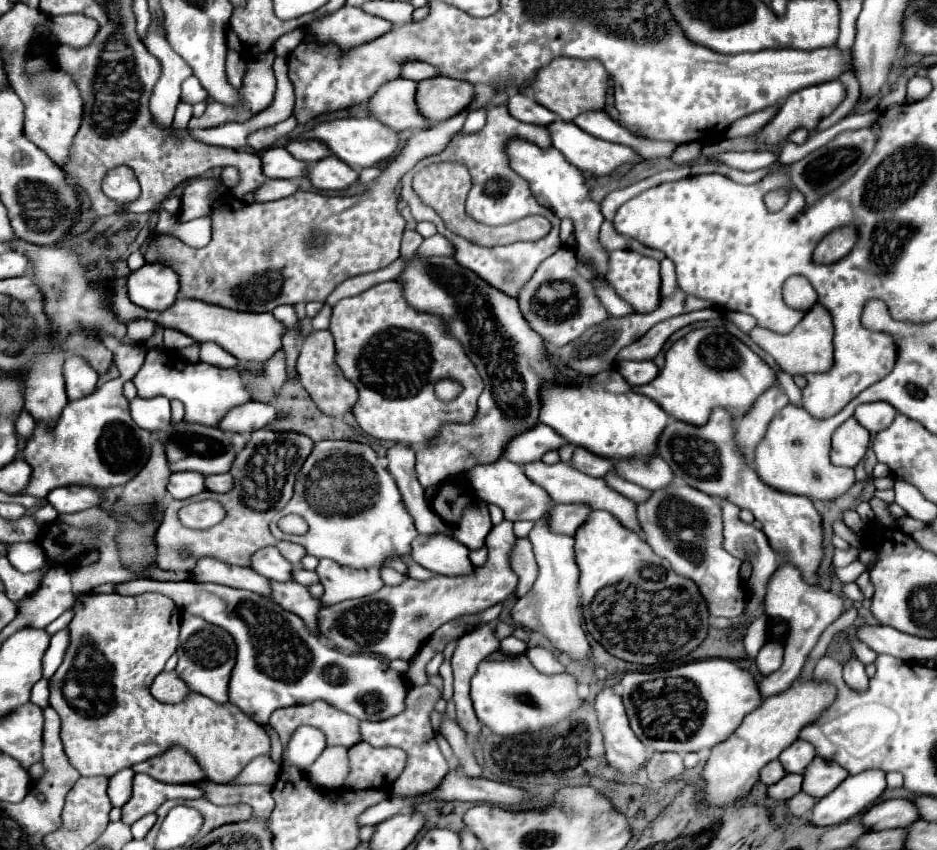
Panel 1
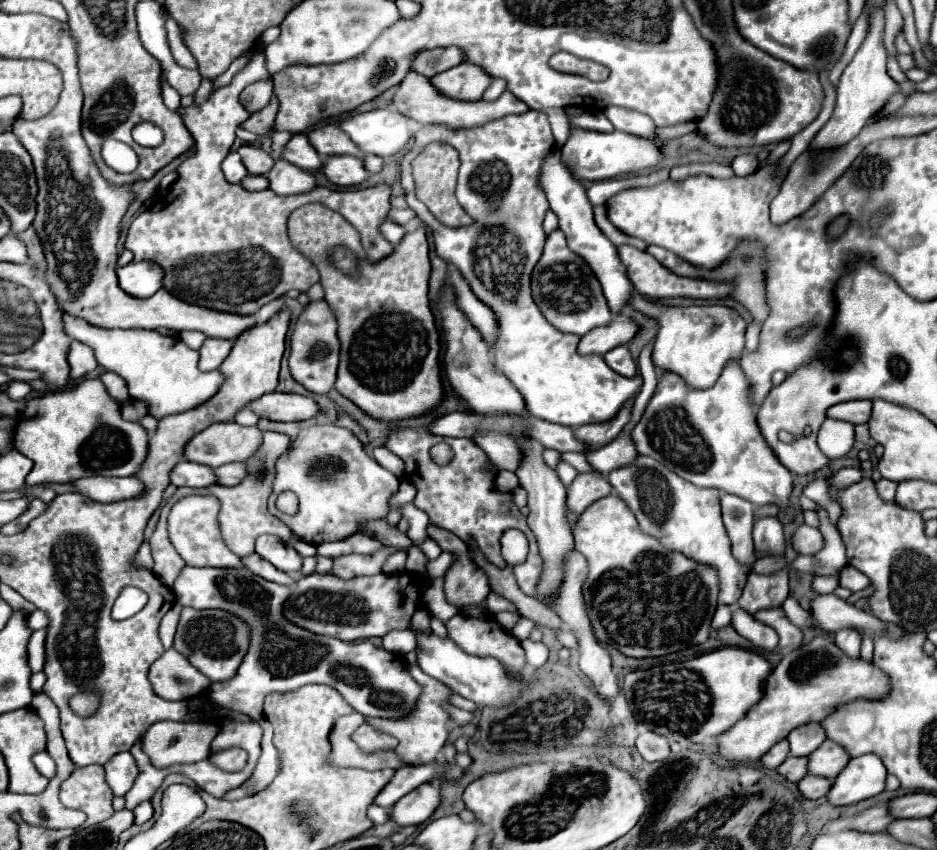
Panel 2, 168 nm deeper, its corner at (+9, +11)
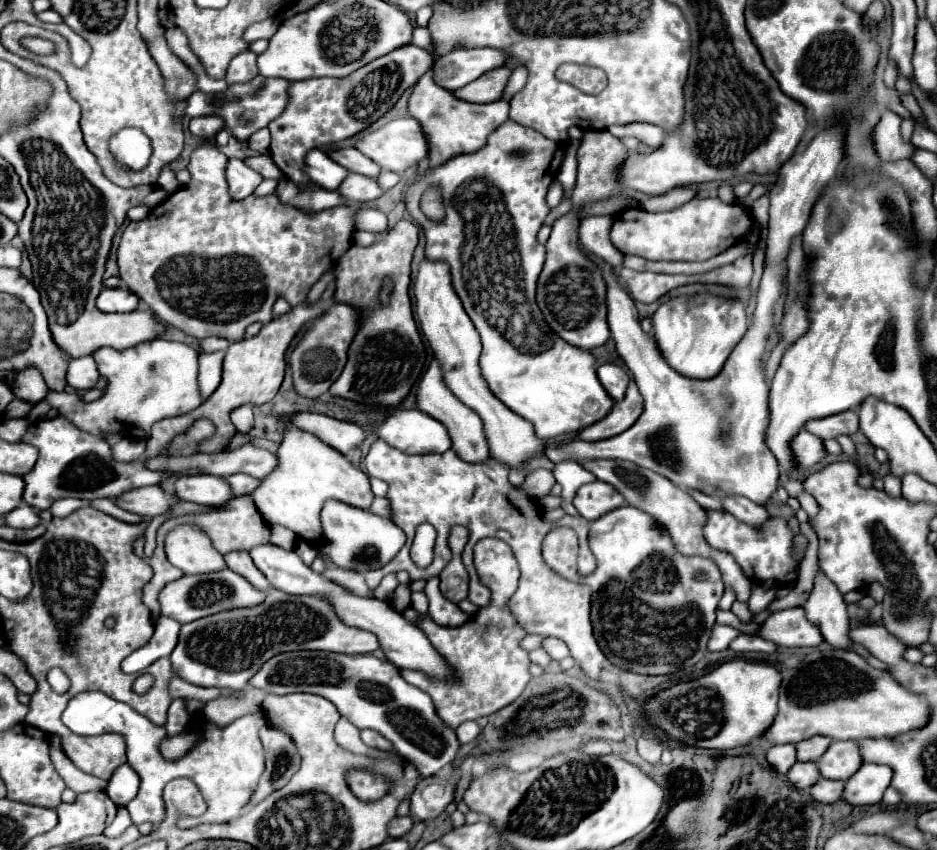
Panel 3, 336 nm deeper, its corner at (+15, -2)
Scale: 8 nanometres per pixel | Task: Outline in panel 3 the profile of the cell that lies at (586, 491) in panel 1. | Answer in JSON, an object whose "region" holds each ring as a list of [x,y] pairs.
{"region":[[[432,359],[432,363],[428,365],[428,369],[424,371],[422,379],[418,381],[418,389],[416,389],[416,407],[422,409],[424,413],[440,419],[450,437],[452,437],[452,449],[456,449],[456,453],[460,453],[460,457],[464,457],[464,461],[484,461],[490,457],[488,451],[488,441],[484,435],[484,425],[482,419],[478,417],[478,413],[474,413],[472,409],[468,409],[444,383],[442,377],[442,367],[438,363],[438,359]]]}

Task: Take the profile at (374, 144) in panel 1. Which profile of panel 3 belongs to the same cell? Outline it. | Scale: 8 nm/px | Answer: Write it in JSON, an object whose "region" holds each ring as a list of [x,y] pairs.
{"region":[[[404,117],[404,119],[390,121],[388,125],[380,127],[378,131],[362,135],[356,141],[354,147],[360,149],[366,157],[372,157],[372,161],[376,161],[382,169],[396,171],[396,173],[402,173],[410,165],[414,165],[414,163],[418,163],[418,161],[428,157],[428,137],[426,137],[422,125],[414,117]]]}

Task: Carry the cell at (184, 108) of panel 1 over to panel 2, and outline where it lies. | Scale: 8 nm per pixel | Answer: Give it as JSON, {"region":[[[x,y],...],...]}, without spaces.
{"region":[[[168,82],[162,84],[162,98],[164,98],[164,104],[170,110],[178,110],[178,106],[180,106],[180,94]]]}

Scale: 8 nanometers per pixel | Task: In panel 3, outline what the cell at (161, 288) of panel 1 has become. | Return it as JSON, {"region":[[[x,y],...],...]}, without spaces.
{"region":[[[126,287],[102,289],[102,293],[96,299],[96,307],[102,313],[128,313],[140,307],[140,299]]]}

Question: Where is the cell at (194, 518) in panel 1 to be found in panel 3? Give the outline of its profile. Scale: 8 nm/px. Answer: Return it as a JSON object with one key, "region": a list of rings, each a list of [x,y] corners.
{"region":[[[180,525],[166,537],[168,561],[184,573],[210,573],[226,567],[224,557],[194,525]]]}

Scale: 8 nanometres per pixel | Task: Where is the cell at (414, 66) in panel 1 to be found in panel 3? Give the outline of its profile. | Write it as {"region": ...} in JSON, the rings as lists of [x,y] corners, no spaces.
{"region":[[[492,47],[482,49],[458,49],[442,55],[434,63],[434,77],[444,89],[462,89],[476,77],[506,65],[508,53]]]}

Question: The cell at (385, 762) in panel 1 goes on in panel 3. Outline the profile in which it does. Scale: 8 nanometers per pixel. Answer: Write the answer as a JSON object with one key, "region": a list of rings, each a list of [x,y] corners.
{"region":[[[362,729],[362,731],[360,731],[360,737],[362,737],[362,741],[364,741],[368,747],[382,749],[382,751],[392,749],[392,743],[390,743],[386,737],[382,737],[378,731],[374,731],[374,729]]]}

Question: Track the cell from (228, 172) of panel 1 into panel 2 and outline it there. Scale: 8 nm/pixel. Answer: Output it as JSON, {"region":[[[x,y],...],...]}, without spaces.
{"region":[[[230,152],[226,156],[226,160],[222,162],[222,170],[224,170],[224,176],[228,182],[240,182],[248,172],[244,168],[244,164],[240,162],[240,156],[238,152]]]}

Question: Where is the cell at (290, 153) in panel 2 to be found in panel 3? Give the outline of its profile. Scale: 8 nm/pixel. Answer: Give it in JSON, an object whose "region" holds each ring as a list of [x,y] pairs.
{"region":[[[314,149],[312,153],[308,153],[308,157],[306,157],[306,171],[308,171],[308,177],[318,187],[328,189],[328,191],[336,191],[340,187],[340,183],[348,175],[348,169],[344,169],[342,165],[332,161],[328,157],[328,153],[324,153],[320,149]]]}

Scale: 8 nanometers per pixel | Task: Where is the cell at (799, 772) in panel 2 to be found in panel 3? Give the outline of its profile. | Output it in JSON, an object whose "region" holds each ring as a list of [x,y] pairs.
{"region":[[[808,761],[808,763],[796,763],[788,771],[788,779],[798,787],[798,789],[808,789],[820,779],[820,769],[818,763]]]}

